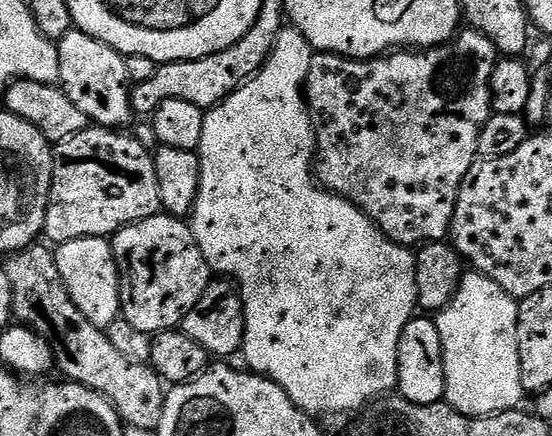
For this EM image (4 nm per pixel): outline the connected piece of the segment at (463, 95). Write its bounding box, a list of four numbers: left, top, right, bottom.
[305,29,501,248]

